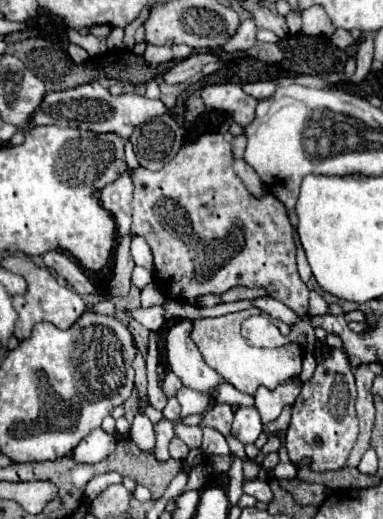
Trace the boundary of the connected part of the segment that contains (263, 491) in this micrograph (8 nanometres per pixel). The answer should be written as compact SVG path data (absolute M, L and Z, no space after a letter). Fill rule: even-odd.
M250 480L250 482L244 482L244 492L254 496L256 500L260 502L270 502L272 500L272 490L270 490L270 484L268 482L262 482L262 480Z

